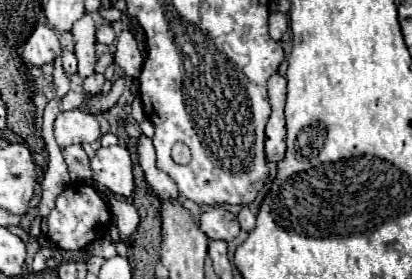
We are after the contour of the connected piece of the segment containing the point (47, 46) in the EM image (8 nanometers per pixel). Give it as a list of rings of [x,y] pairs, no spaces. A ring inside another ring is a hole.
[[[40,23],[32,35],[18,47],[18,55],[32,63],[32,65],[44,65],[52,63],[54,57],[60,53],[58,35],[54,29],[50,29],[46,23]]]

